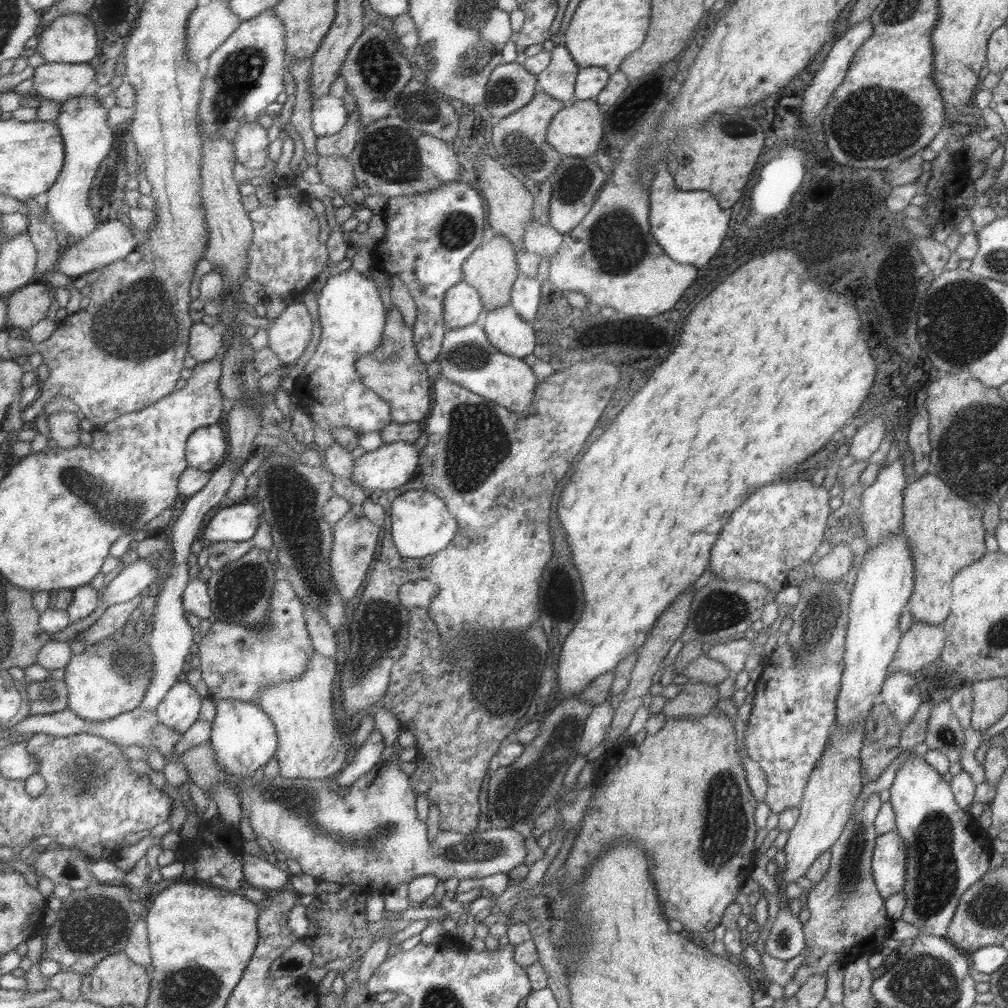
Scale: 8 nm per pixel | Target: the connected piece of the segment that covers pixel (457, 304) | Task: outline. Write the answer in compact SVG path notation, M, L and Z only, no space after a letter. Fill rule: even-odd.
M460 281L445 292L443 298L445 331L479 323L483 315L481 299L469 284Z

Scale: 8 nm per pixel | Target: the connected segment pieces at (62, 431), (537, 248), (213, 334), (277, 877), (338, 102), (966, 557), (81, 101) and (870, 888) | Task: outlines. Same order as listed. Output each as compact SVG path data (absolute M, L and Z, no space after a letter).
M67 411L48 416L51 440L63 448L77 446L81 442L81 417L80 414Z
M532 219L523 233L524 250L548 260L558 251L561 241L562 234L559 234L551 225L539 224Z
M201 321L190 329L190 356L203 363L214 358L222 348L221 334L218 329L206 326Z
M243 853L240 860L246 884L268 894L283 889L283 884L290 878L289 872L278 869L275 864L260 856Z
M325 94L312 102L310 112L312 131L316 136L330 137L339 132L348 115L341 98L333 98Z
M933 474L912 478L902 492L900 534L913 556L914 587L907 610L915 621L939 625L949 614L952 579L965 566L979 561L985 554L981 512L966 498L955 494L943 480Z
M87 94L63 103L56 123L62 130L66 146L66 163L58 181L47 193L49 195L48 212L57 224L61 224L69 239L82 239L95 232L95 228L99 226L96 213L90 205L89 196L97 170L113 150L115 128L110 125L110 109L103 108L99 98L87 96Z
M878 794L871 795L861 811L851 814L841 835L829 848L827 872L805 893L803 906L810 912L802 931L808 952L791 977L800 986L810 974L822 974L826 978L827 966L833 962L846 965L858 955L873 952L873 948L891 935L892 921L885 912L883 898L878 896L870 865L877 838L874 821L881 804Z

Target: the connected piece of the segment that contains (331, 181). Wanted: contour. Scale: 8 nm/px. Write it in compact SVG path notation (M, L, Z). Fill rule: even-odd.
M319 156L315 166L321 177L321 184L330 186L335 193L347 195L355 188L356 178L348 157Z

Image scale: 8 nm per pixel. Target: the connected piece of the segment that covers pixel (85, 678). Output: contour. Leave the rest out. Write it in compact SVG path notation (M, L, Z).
M127 629L118 639L107 637L101 642L86 646L82 653L74 654L64 668L64 681L69 691L68 708L82 719L95 722L109 720L137 709L154 676L154 658L147 637L147 634L138 636Z

